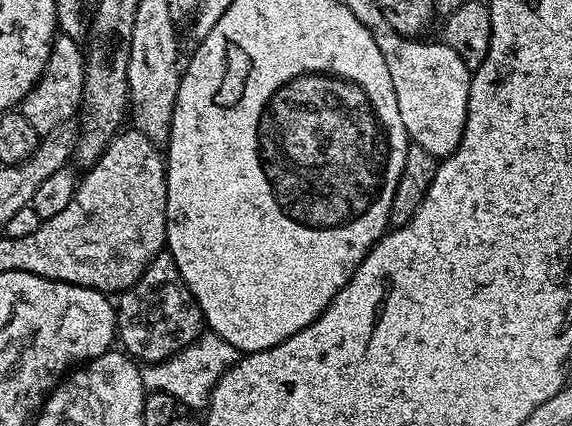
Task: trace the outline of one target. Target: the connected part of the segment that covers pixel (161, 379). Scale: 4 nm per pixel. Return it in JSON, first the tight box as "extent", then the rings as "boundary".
{"extent":[140,331,238,410],"boundary":[[[204,331],[195,344],[185,346],[164,361],[145,364],[140,374],[147,392],[166,391],[166,395],[174,395],[176,402],[183,408],[185,405],[188,409],[203,410],[218,379],[222,379],[224,372],[237,360],[238,351],[229,341],[222,339],[217,333]]]}

